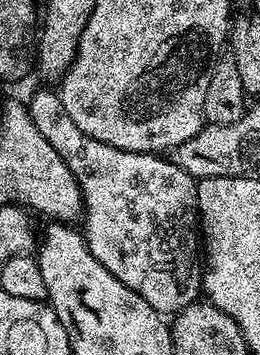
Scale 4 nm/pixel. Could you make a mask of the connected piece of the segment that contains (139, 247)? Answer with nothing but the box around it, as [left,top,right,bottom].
[27,87,202,313]

